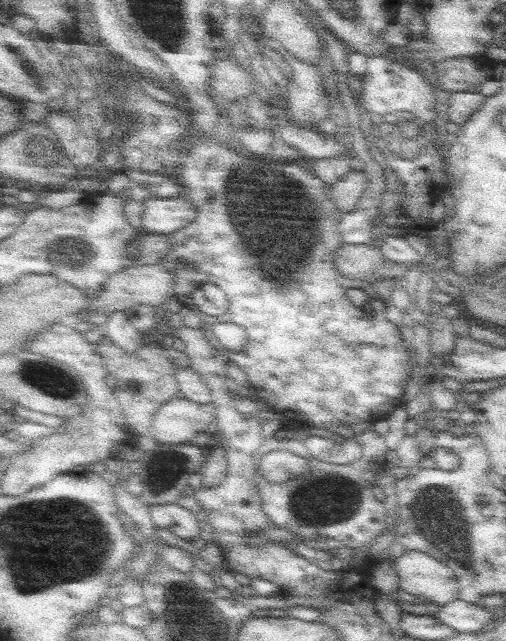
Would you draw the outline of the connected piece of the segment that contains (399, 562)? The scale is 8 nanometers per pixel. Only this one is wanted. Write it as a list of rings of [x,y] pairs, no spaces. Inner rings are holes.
[[[406,551],[395,559],[399,590],[444,606],[458,599],[454,571],[424,551]]]

